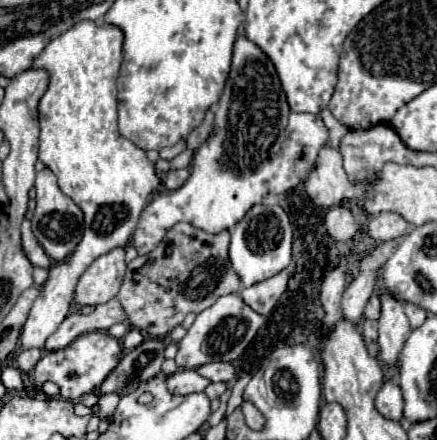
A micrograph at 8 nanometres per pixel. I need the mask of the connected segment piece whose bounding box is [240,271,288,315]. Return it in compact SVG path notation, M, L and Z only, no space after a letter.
M282 271L266 281L260 281L258 285L252 287L244 287L240 291L240 297L246 301L246 305L250 305L256 313L260 315L268 315L274 305L278 303L278 299L282 297L282 293L286 291L286 283L288 283L288 273Z

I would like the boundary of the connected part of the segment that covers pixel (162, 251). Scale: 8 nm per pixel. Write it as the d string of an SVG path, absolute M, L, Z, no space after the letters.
M190 223L174 225L154 251L138 255L128 263L118 301L130 325L154 339L162 339L182 323L188 313L200 313L218 297L238 293L240 277L228 259L228 245L228 231L212 235Z

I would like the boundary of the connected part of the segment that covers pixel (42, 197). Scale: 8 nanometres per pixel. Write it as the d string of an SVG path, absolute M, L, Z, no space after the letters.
M42 169L36 175L36 209L34 209L34 217L32 217L32 233L36 235L38 243L42 245L42 249L46 251L46 255L54 261L64 261L74 249L76 245L82 241L82 233L84 233L84 215L82 209L60 191L56 177L50 169Z

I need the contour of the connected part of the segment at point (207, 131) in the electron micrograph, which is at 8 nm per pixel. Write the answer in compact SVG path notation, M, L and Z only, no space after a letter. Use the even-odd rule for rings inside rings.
M208 111L206 117L204 117L204 121L202 121L202 125L198 129L194 129L194 133L190 133L190 137L186 139L188 149L196 151L212 135L212 131L214 131L214 113Z

